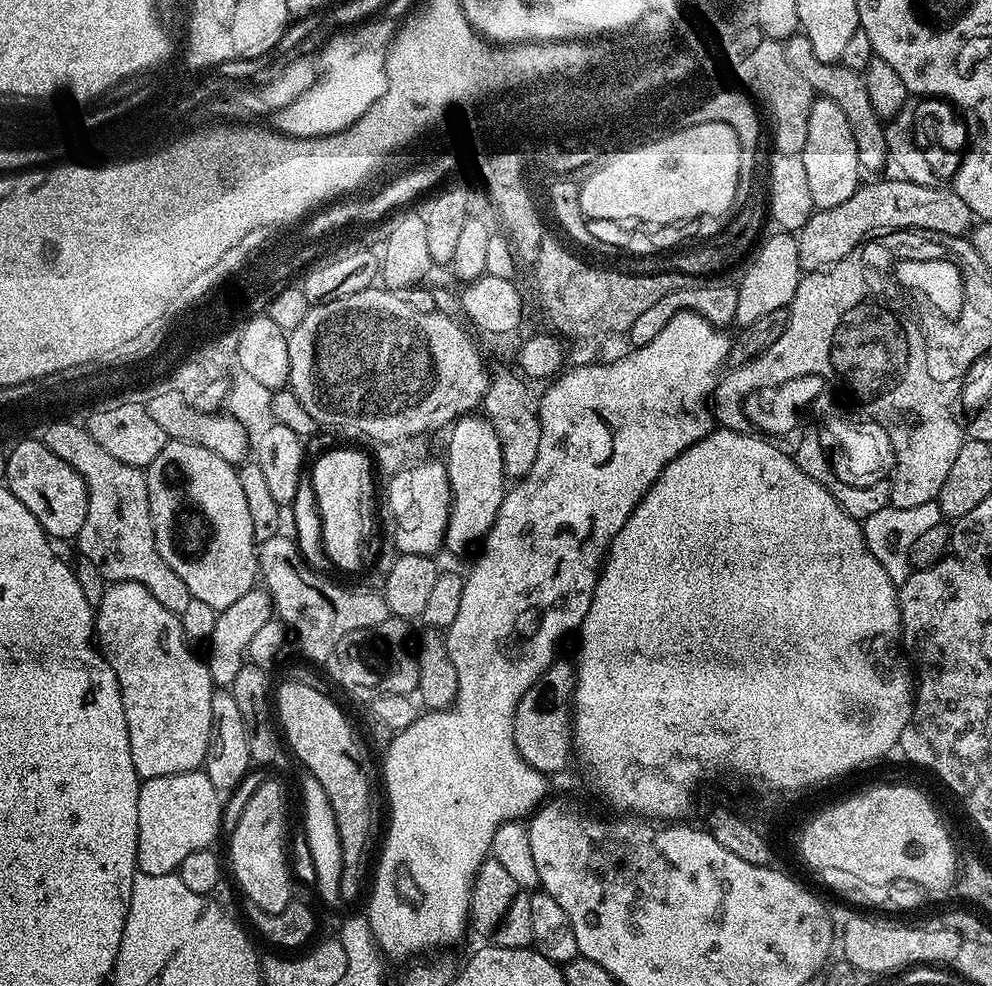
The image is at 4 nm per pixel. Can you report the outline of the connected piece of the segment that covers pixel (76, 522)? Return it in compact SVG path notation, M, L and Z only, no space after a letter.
M26 438L18 442L8 454L8 465L2 474L6 486L38 518L49 537L60 540L75 541L82 530L82 522L86 522L86 506L88 505L88 491L84 480L58 454L50 451L44 442L33 438Z

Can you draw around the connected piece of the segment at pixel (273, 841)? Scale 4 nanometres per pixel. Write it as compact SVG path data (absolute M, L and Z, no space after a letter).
M264 780L253 790L232 828L232 845L228 852L232 855L232 872L251 903L267 912L281 912L293 903L292 872L288 869L288 816L284 813L284 788L278 781Z

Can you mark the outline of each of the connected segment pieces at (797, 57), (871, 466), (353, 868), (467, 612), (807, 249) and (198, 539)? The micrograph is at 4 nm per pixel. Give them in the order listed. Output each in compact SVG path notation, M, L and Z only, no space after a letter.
M802 34L789 36L783 41L783 46L786 50L786 58L790 58L790 66L794 66L794 70L798 70L802 78L806 78L813 93L817 97L835 102L842 110L842 114L846 114L846 122L850 122L850 130L854 133L854 146L858 146L858 166L861 173L868 178L879 177L883 173L880 171L890 164L884 133L885 121L877 114L874 105L870 102L870 93L866 91L863 75L839 62L834 64L822 62L822 58L814 54L814 46L810 46L810 38Z
M821 399L812 410L814 421L822 446L838 478L850 486L870 486L887 479L896 464L889 435L880 423L871 418L854 420L838 404Z
M289 679L283 683L274 692L274 712L283 739L287 747L288 744L292 747L293 754L308 767L307 775L320 781L326 790L342 844L340 899L344 902L356 900L363 888L365 891L370 876L368 839L372 836L372 788L368 785L368 776L360 761L360 744L352 733L351 722L344 717L343 710L331 700L328 692L319 692Z
M680 312L674 318L670 318L670 322L662 326L662 334L656 335L651 342L646 342L646 346L632 348L625 356L620 356L609 364L580 364L572 369L569 367L561 371L547 385L549 388L545 390L544 397L543 394L539 397L541 436L538 438L537 457L534 458L534 464L530 466L529 472L523 479L517 479L505 491L504 501L498 510L498 518L494 518L494 526L482 541L482 547L479 549L480 557L473 562L472 569L464 576L462 602L458 605L458 615L446 630L450 662L458 674L456 700L450 708L428 710L417 715L415 722L406 726L406 730L395 733L391 737L392 745L384 756L384 784L388 787L388 804L392 807L392 821L388 824L388 837L384 840L384 853L380 856L380 865L377 868L375 865L374 868L374 879L370 884L372 897L368 900L366 915L372 933L376 936L376 943L379 944L380 951L385 957L416 958L433 950L447 949L449 947L447 944L458 943L463 938L464 931L469 931L476 875L484 865L484 861L489 859L495 832L508 821L531 817L532 813L545 803L549 795L547 794L549 777L530 767L518 754L518 746L514 742L516 707L522 694L526 694L526 690L530 690L534 682L538 682L540 675L551 666L552 661L557 659L556 647L559 646L560 639L570 635L571 632L573 635L586 618L586 610L590 610L596 580L602 571L608 548L612 545L618 530L626 526L626 518L630 518L638 502L648 493L650 486L654 486L654 482L662 474L665 466L678 454L694 446L694 442L708 435L713 427L713 417L704 416L704 404L706 408L712 391L716 388L718 373L725 367L724 359L727 361L731 357L733 341L730 336L728 340L728 334L723 328L712 327L712 324L696 313Z
M903 178L884 179L865 183L839 206L813 211L806 226L802 226L795 233L798 258L805 273L845 260L854 246L864 243L869 237L886 232L915 230L943 237L967 237L971 233L974 217L970 206L966 206L966 202L962 202L962 198L958 198L958 194L951 187L918 186L918 182Z
M169 439L167 446L162 450L162 454L158 454L158 458L154 458L154 462L148 465L146 475L156 549L158 554L162 554L166 566L170 566L170 570L174 570L174 574L178 574L178 578L182 578L182 582L186 582L186 590L190 590L193 600L206 602L206 606L214 606L218 610L234 606L234 602L238 602L238 598L242 598L242 594L246 594L251 588L257 587L258 584L258 541L254 538L254 526L250 526L250 509L246 507L246 497L242 495L239 471L222 458L218 458L218 454L210 454L210 450L206 450L202 446Z

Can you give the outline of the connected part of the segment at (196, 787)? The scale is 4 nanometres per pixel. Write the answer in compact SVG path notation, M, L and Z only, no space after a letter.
M202 770L143 781L138 794L137 869L146 874L171 876L188 855L194 854L194 850L212 848L215 845L216 835L220 832L220 800L222 800L221 793L216 792L214 786L210 786L210 778Z

